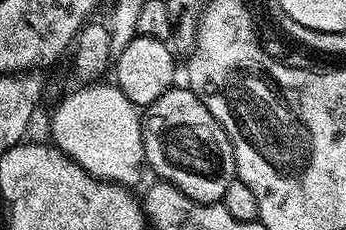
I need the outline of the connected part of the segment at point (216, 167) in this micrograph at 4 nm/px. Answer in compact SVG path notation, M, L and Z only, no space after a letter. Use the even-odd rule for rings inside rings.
M174 85L143 111L145 163L158 180L170 183L195 203L215 203L237 174L233 146L219 121L185 85Z

